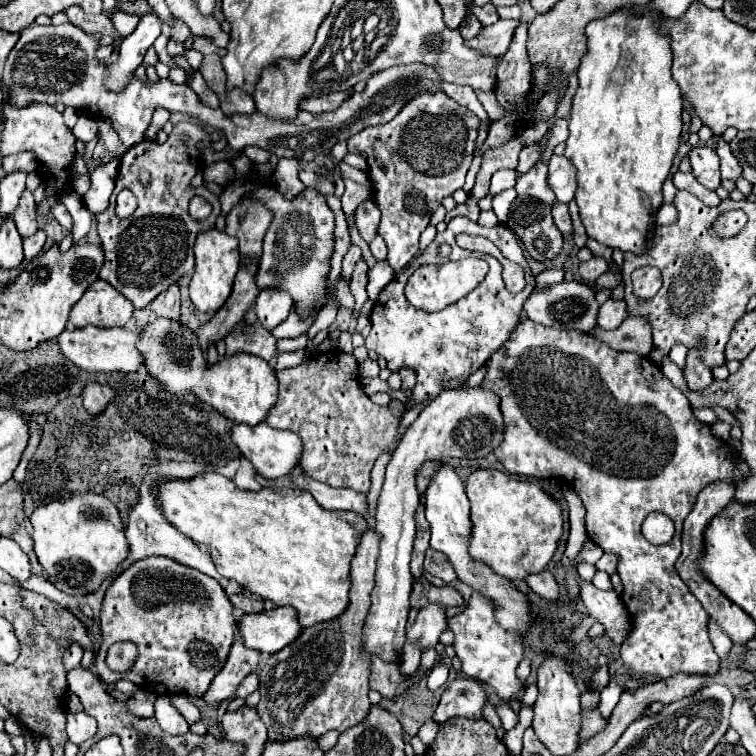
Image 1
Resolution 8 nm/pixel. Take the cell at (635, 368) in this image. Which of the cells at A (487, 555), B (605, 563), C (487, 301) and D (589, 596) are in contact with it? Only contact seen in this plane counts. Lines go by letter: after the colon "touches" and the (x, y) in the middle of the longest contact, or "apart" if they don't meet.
A: touches (520, 477)
B: touches (617, 557)
C: touches (510, 331)
D: touches (624, 607)

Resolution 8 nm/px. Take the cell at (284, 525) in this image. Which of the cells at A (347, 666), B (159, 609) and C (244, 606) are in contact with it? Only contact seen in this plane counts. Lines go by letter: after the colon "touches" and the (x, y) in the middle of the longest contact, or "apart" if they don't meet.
A: touches (345, 608)
B: touches (238, 625)
C: touches (256, 596)

